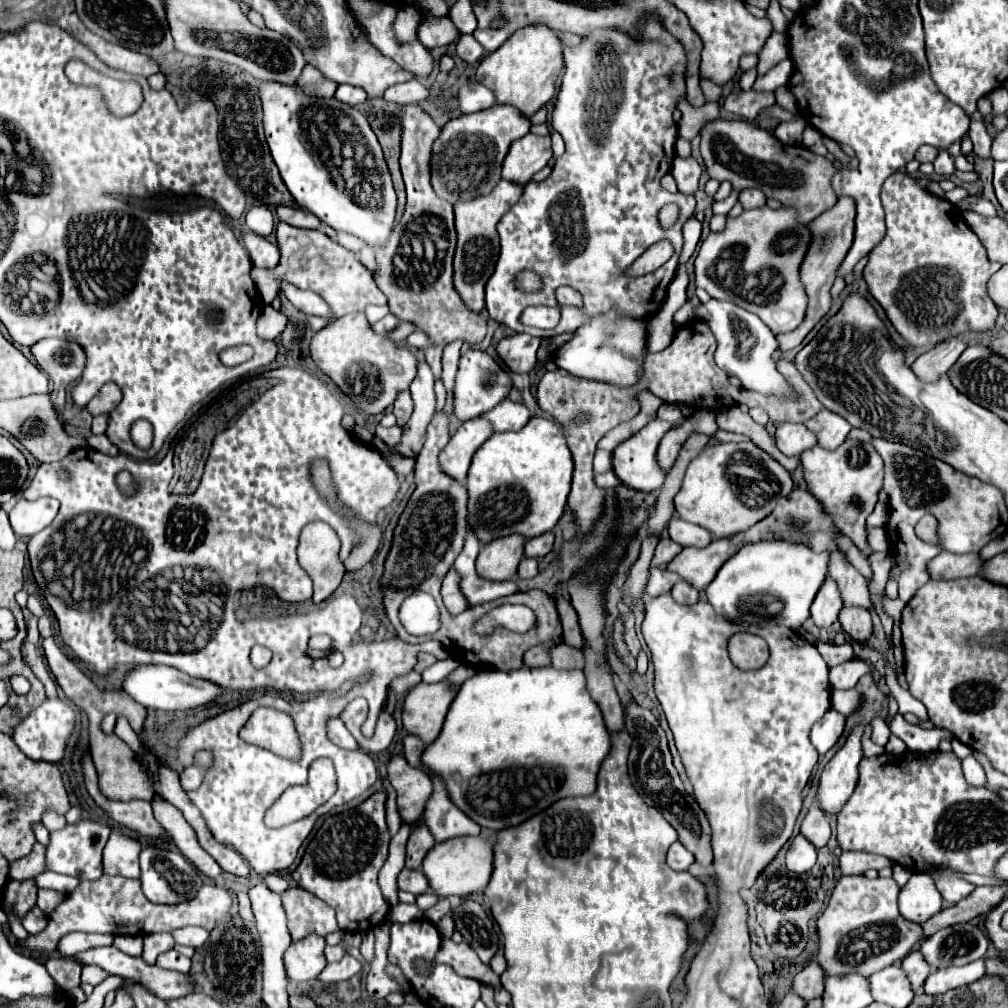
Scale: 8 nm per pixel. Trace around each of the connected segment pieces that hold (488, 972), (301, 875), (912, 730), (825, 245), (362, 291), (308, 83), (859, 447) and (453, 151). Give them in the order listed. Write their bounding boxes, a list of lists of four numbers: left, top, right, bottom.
[[437,939,501,989],[293,793,391,931],[889,713,955,755],[777,197,857,351],[253,223,387,319],[297,65,337,97],[801,439,885,557],[431,105,531,203]]

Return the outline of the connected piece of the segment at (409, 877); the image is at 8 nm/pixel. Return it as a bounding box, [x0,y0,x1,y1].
[399,869,429,895]

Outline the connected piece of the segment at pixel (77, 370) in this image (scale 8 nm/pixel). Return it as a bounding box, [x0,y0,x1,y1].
[31,339,87,385]

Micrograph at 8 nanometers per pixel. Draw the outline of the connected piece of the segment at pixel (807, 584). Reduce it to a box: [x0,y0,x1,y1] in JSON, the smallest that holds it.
[705,543,829,629]

